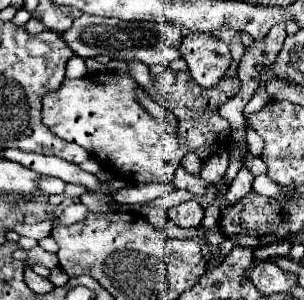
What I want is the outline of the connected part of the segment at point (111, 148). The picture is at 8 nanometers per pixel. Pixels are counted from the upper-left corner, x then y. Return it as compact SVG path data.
M165 68L159 76L153 76L153 90L143 90L149 94L155 102L169 108L169 112L177 118L177 124L163 124L155 120L137 100L137 90L143 90L141 84L133 80L129 74L95 74L85 76L81 80L65 80L61 90L49 92L43 98L43 124L57 134L59 138L67 142L77 142L83 146L95 160L99 162L111 162L109 168L113 174L127 178L127 182L171 182L175 176L175 170L181 162L181 158L187 152L195 152L203 162L209 160L213 154L217 154L221 148L229 146L231 126L225 118L219 116L217 108L225 102L225 96L235 96L239 90L239 78L237 76L225 76L217 86L211 86L209 90L201 90L193 78L189 78L189 72L175 72L171 68Z

